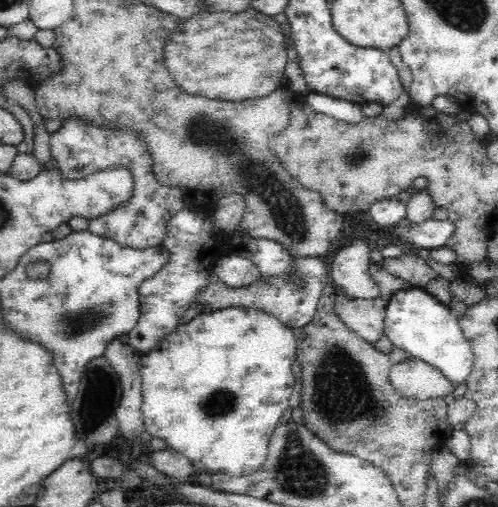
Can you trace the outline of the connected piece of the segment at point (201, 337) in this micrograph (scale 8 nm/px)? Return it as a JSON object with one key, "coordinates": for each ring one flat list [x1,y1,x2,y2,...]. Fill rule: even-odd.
{"coordinates":[[220,308,202,312,189,322,178,324,162,336,158,348,137,358,146,434,165,440,169,449,191,460,193,481,202,468,208,468,211,475,216,472,230,476,251,475,266,460,270,435,290,404,296,349,294,330,259,308]]}

